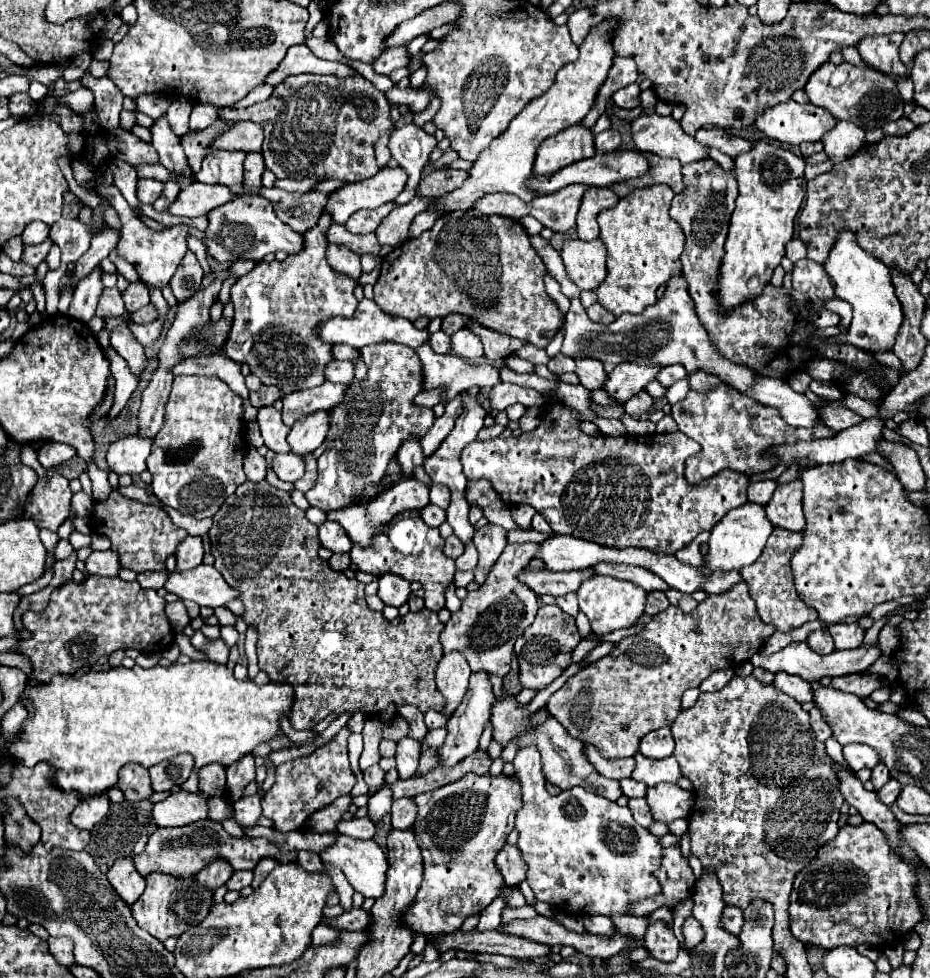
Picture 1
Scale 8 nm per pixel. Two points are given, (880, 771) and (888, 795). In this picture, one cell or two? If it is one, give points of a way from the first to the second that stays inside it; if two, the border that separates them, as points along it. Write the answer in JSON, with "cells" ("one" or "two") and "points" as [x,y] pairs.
{"cells":"two","points":[[877,793],[879,793],[879,790],[883,789],[883,786],[886,785],[888,779],[891,778]]}

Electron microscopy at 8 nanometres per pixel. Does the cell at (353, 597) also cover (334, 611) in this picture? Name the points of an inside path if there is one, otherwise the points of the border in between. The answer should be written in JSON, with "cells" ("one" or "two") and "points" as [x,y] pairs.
{"cells":"one","points":[[344,605]]}

